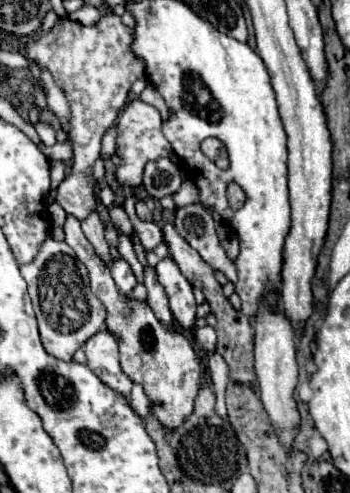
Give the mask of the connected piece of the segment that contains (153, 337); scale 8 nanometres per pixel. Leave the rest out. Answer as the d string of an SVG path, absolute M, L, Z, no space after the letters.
M69 215L63 229L65 229L65 243L87 267L91 279L91 291L99 297L99 301L107 311L105 329L117 337L119 361L123 373L133 383L139 383L143 387L149 399L149 413L161 423L161 427L165 431L175 431L193 413L193 401L201 385L201 363L195 355L191 341L181 333L181 329L163 325L145 301L137 301L129 295L123 295L117 289L107 263L95 253L95 249L83 235L79 219L71 219Z

